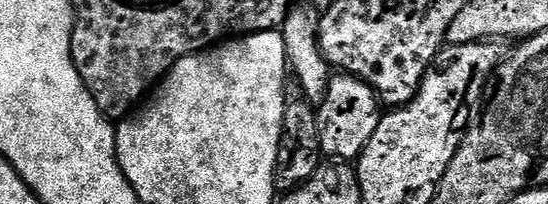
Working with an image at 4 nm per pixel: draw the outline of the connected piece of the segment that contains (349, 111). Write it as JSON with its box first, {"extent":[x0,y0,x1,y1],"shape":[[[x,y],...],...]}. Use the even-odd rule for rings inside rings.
{"extent":[318,72,382,160],"shape":[[[336,72],[329,77],[326,96],[318,104],[318,140],[320,152],[328,160],[355,160],[370,144],[374,128],[378,128],[382,117],[382,103],[375,90],[361,78],[347,72]]]}

